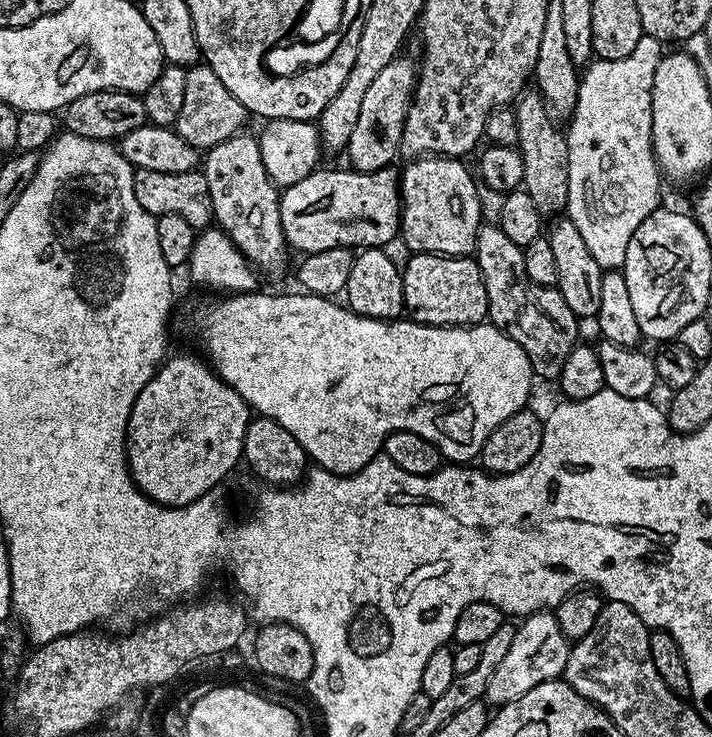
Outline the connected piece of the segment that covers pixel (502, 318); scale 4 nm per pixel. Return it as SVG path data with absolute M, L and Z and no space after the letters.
M481 223L476 235L474 259L486 286L487 319L522 346L533 373L539 379L541 376L544 380L559 381L562 366L570 350L578 343L576 335L581 324L574 310L566 306L566 298L562 298L559 288L538 286L538 282L530 282L530 278L526 278L524 250L510 242L495 223Z

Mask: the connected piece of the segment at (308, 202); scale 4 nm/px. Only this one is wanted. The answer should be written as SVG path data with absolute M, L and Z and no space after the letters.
M381 166L375 172L317 170L302 178L302 182L294 182L294 186L283 189L280 192L280 213L285 245L299 254L331 248L363 250L388 246L392 239L397 239L400 231L400 186L398 172L394 169L392 166Z

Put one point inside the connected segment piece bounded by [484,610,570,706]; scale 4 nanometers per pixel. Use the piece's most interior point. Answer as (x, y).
(538, 654)

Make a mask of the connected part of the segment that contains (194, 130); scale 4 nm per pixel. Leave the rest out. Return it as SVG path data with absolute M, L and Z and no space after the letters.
M200 62L186 71L186 95L182 101L182 111L178 113L175 122L176 133L190 146L197 150L207 150L218 146L218 142L226 142L226 138L237 135L244 123L250 120L248 109L222 86L222 78L214 74L214 70L207 64Z

